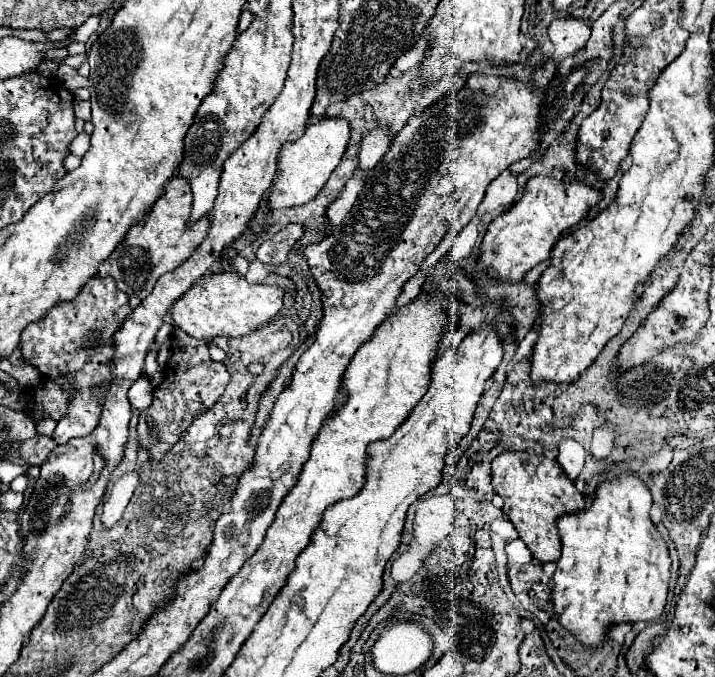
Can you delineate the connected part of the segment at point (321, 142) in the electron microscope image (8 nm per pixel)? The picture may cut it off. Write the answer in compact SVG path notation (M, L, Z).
M322 117L318 123L308 125L306 133L284 145L284 153L280 153L280 165L278 165L278 177L274 179L272 193L268 195L268 207L272 211L276 209L290 209L308 203L312 197L320 193L332 171L338 167L346 145L350 141L350 123L340 117Z

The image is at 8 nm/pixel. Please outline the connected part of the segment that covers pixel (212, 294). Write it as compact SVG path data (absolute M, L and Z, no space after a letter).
M210 273L204 279L200 277L200 281L196 281L196 285L188 289L188 293L174 303L172 319L174 325L180 327L190 337L210 343L214 337L246 337L258 331L282 309L282 305L284 305L284 289L278 285L252 285L238 273Z

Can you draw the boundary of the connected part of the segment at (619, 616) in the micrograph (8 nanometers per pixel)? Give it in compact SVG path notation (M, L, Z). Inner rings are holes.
M628 473L616 481L602 483L596 491L592 507L580 513L580 517L568 515L558 521L562 557L558 559L558 567L552 577L554 617L584 647L598 649L612 625L654 621L664 611L670 581L670 557L664 539L650 521L650 507L652 495L648 487L638 477Z

